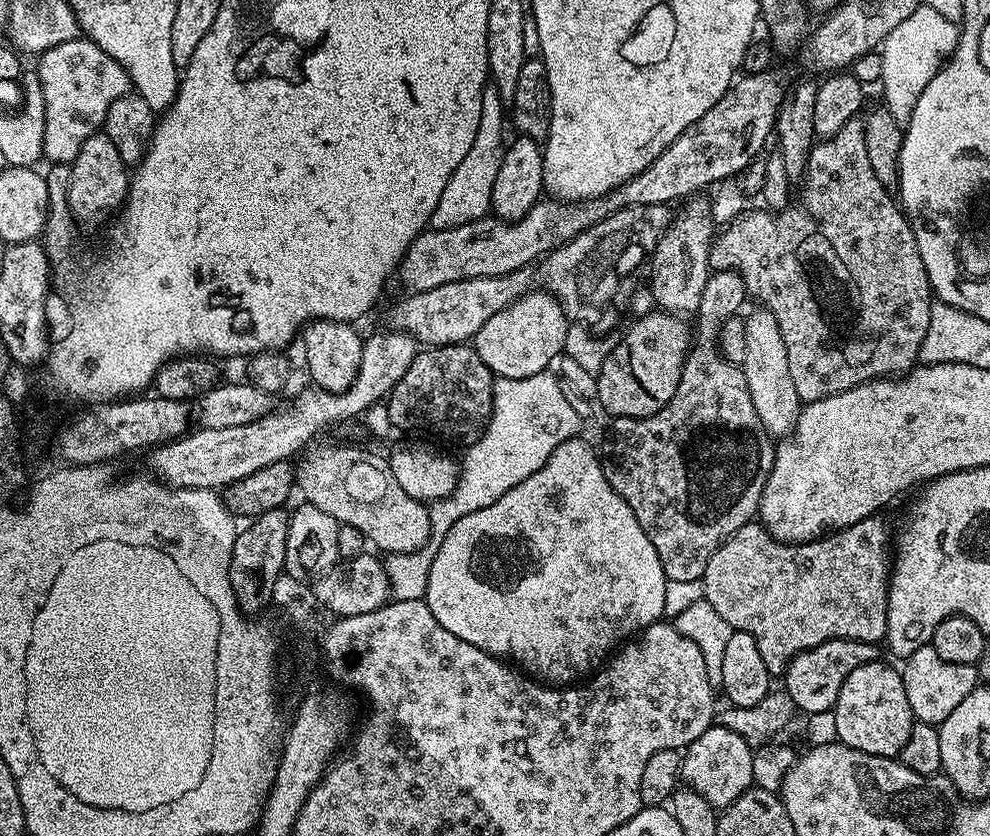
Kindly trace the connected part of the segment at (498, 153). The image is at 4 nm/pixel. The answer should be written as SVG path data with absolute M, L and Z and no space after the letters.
M485 87L482 94L482 119L478 121L478 134L474 134L474 143L470 151L454 174L450 174L450 182L446 182L446 190L442 190L442 198L438 198L438 206L432 215L432 228L453 228L466 226L466 222L481 220L489 215L494 194L494 181L498 178L498 169L502 167L502 158L506 147L504 140L504 124L506 128L506 104L500 99L495 88Z

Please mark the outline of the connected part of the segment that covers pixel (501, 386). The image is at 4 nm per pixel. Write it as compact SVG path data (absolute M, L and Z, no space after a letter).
M555 371L530 374L530 378L495 377L492 382L492 417L478 442L467 445L468 452L459 461L460 477L456 489L442 506L431 509L432 536L416 552L394 552L387 557L386 567L392 583L392 596L398 600L422 600L430 582L430 566L442 538L465 512L473 512L483 505L502 498L506 490L518 486L520 480L530 478L554 454L562 442L573 439L582 418L566 402L564 384Z

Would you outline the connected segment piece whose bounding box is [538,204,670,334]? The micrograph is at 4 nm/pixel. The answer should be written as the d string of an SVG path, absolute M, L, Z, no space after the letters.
M631 204L609 212L602 222L553 248L539 261L539 287L556 297L569 321L587 325L597 334L611 333L616 328L612 299L620 283L651 257L670 223L668 211L666 204Z

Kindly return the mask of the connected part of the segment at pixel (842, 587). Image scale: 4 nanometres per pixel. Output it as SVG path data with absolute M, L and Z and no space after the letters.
M883 515L868 516L841 532L829 532L804 544L776 540L759 522L744 524L729 540L722 542L703 574L704 599L726 618L735 631L750 634L762 653L762 662L774 678L783 677L788 663L798 654L827 640L860 640L879 645L888 635L888 581L894 559L893 533Z

